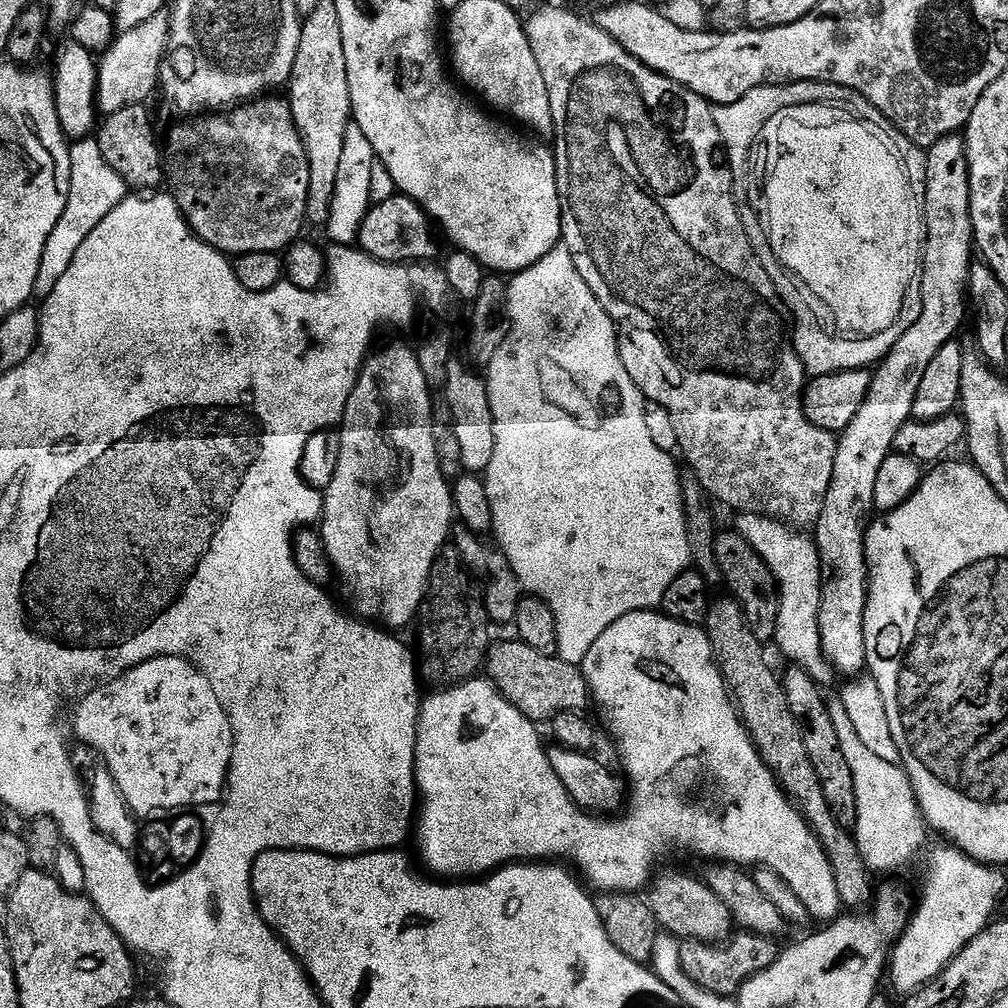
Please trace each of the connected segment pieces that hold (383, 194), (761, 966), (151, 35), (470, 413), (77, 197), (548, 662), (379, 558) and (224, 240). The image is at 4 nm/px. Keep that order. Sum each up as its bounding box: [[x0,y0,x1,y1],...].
[[330,122,397,241],[680,930,782,998],[96,14,168,116],[442,359,494,474],[33,137,128,300],[486,638,590,722],[318,344,454,630],[166,98,310,258]]

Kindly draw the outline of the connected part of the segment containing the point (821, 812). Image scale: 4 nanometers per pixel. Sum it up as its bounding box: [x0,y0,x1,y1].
[706,594,874,910]

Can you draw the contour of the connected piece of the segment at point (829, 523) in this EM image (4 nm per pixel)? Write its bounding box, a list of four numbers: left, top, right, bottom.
[814,134,974,678]

